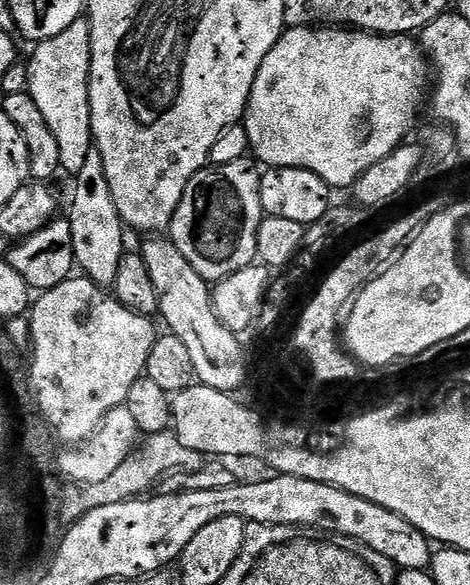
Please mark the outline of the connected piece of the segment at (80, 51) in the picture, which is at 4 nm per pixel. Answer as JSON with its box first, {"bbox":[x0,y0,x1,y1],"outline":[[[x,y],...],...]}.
{"bbox":[27,20,94,176],"outline":[[[82,20],[71,24],[67,32],[59,32],[59,36],[51,36],[51,40],[43,40],[32,47],[33,55],[27,58],[29,67],[29,95],[35,100],[39,112],[43,112],[43,120],[47,120],[47,128],[59,143],[59,160],[61,170],[75,176],[79,168],[83,168],[87,160],[87,152],[94,150],[93,129],[91,128],[91,100],[89,99],[89,73],[91,72],[91,28],[88,21]]]}

